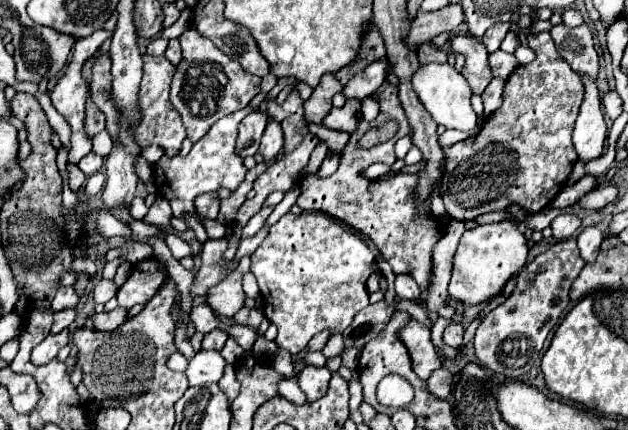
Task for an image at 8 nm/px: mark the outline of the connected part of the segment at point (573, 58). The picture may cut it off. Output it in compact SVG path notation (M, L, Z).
M555 25L551 29L551 37L557 45L561 57L577 71L585 73L591 79L597 79L599 73L599 53L595 49L593 33L587 25L581 27L565 27Z

